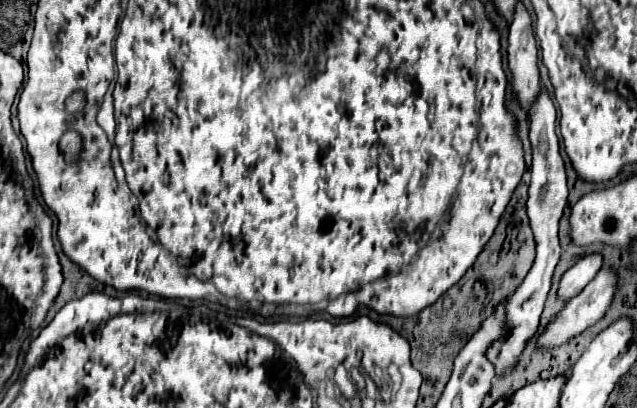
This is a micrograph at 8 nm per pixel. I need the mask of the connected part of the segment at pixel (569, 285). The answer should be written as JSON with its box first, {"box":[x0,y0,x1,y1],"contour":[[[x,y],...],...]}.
{"box":[558,254,602,300],"contour":[[[588,254],[584,258],[580,258],[570,270],[566,270],[566,274],[560,280],[560,288],[558,288],[558,296],[562,300],[572,298],[574,294],[578,294],[602,268],[602,256],[600,254]]]}

